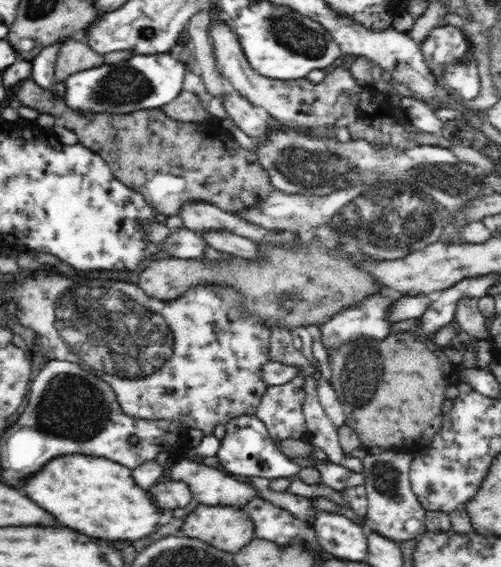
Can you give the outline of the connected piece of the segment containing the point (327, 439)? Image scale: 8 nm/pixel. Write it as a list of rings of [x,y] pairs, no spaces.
[[[314,381],[305,383],[306,397],[303,407],[312,445],[324,451],[328,461],[339,463],[352,471],[363,472],[363,464],[360,459],[344,457],[345,453],[338,442],[338,429],[328,419],[318,400],[318,392],[314,389],[314,385],[316,385]]]

